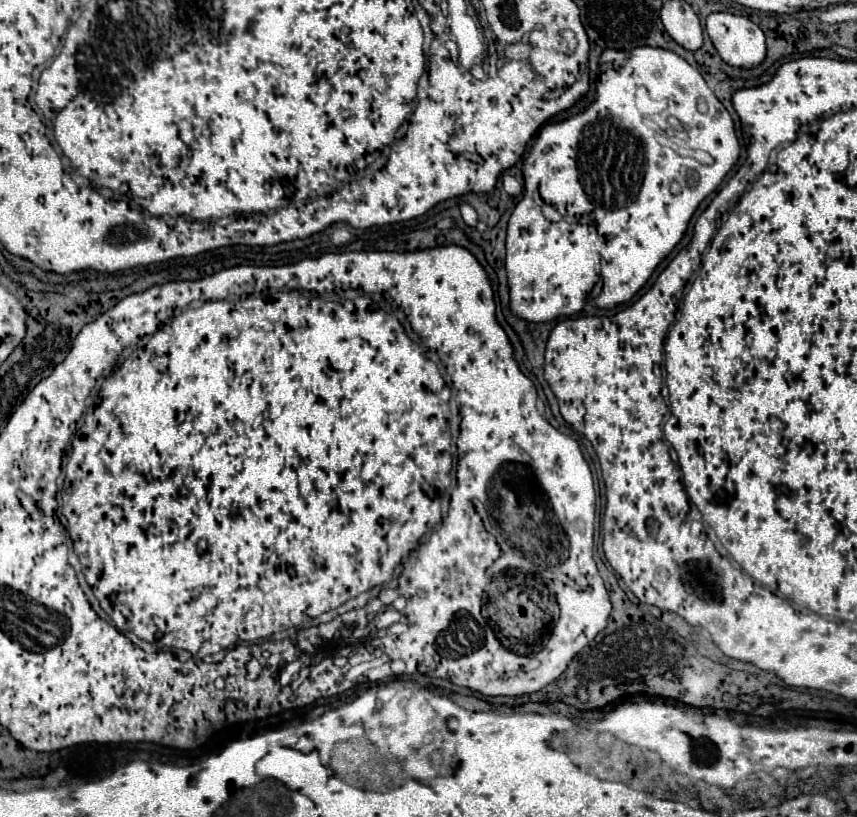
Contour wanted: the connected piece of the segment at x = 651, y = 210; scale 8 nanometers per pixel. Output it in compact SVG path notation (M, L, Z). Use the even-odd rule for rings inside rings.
M650 46L632 52L604 50L600 56L596 100L582 114L554 126L544 126L524 160L524 194L506 230L510 312L528 322L550 322L562 316L574 316L582 312L596 282L602 282L602 292L596 296L600 308L608 310L628 302L648 282L654 268L674 250L698 204L720 186L738 158L740 142L728 110L708 88L702 74L684 58L670 50ZM640 86L648 90L650 98L668 100L666 114L688 126L692 148L706 150L714 158L712 166L700 166L656 140L656 130L648 126L646 116L636 108L636 88ZM700 98L708 106L704 114L696 108ZM672 182L678 182L680 190L670 190ZM592 220L596 220L596 226L582 224Z

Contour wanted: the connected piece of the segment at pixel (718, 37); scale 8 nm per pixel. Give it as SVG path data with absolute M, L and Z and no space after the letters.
M716 12L706 18L706 30L720 58L736 68L756 68L766 58L766 40L758 24L744 16Z

